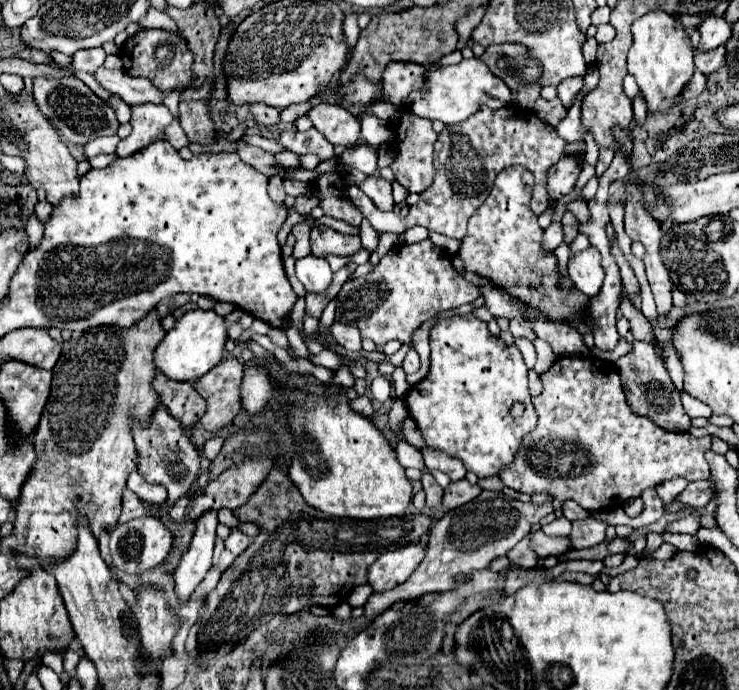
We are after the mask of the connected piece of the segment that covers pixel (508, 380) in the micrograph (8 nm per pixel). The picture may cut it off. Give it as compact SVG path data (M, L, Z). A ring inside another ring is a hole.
M473 316L439 320L429 342L433 362L427 376L405 394L407 414L415 420L429 448L463 460L465 468L479 478L499 476L503 468L513 464L523 438L537 426L521 352L493 336L487 324ZM513 402L525 404L521 418L509 416Z

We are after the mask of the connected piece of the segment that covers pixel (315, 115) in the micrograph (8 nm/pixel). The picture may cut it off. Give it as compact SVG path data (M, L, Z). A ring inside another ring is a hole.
M319 104L307 114L313 126L331 142L341 146L355 146L361 134L361 124L357 116L349 114L349 110L331 104Z

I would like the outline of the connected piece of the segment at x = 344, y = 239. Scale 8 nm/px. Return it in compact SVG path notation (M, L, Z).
M327 226L311 228L311 254L317 258L327 258L329 254L345 258L357 254L359 250L361 250L359 234L341 234Z

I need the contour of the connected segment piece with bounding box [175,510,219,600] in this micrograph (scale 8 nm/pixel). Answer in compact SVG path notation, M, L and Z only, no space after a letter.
M207 510L195 520L195 532L189 542L189 552L185 552L175 570L175 584L179 600L187 600L197 584L205 578L211 568L211 554L215 544L215 528L217 528L217 510Z

